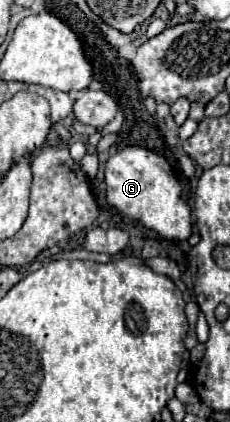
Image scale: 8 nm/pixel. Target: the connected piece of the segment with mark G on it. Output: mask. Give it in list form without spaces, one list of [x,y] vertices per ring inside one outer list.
[[[127,145],[125,149],[111,155],[105,163],[105,183],[107,183],[107,201],[125,217],[141,221],[147,229],[159,233],[165,239],[179,239],[185,241],[191,235],[191,209],[183,197],[181,183],[177,185],[177,177],[173,175],[173,169],[169,161],[163,155],[157,155],[145,147],[139,145]]]

